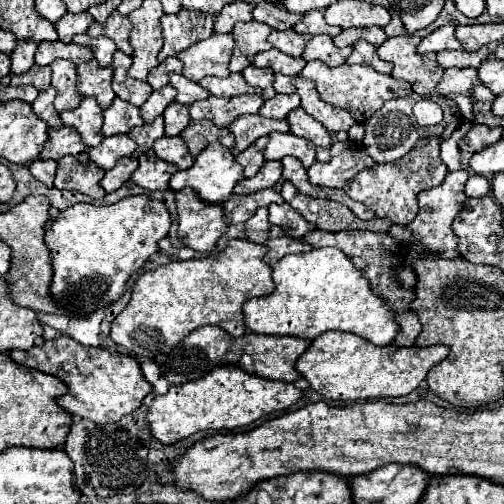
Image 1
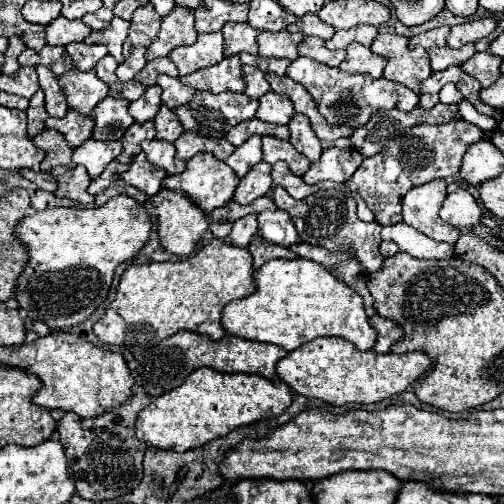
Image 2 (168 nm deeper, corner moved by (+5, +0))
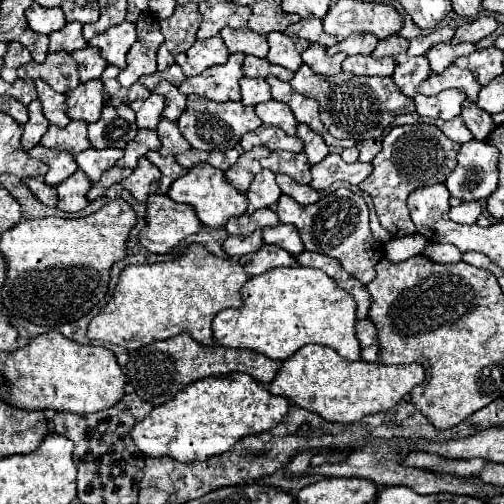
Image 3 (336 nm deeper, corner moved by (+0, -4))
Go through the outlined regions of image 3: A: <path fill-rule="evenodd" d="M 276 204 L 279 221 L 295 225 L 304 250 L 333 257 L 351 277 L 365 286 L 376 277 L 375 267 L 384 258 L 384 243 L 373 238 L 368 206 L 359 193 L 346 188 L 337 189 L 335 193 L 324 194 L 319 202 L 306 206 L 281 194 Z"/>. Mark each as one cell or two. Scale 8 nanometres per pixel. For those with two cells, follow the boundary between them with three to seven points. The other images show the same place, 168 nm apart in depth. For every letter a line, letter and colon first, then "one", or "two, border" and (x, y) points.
A: one

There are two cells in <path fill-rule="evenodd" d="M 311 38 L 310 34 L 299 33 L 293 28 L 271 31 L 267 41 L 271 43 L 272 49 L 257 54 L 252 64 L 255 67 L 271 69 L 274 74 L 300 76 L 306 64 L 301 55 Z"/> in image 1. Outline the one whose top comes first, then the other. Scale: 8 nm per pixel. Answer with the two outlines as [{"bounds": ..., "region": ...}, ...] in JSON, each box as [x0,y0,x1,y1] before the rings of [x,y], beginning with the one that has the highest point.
[{"bounds":[267,28,311,57],"region":[[[292,28],[285,31],[271,31],[267,36],[267,41],[271,43],[272,48],[279,49],[290,57],[301,57],[311,38],[310,34],[302,34]]]},{"bounds":[252,48,306,77],"region":[[[272,48],[257,54],[252,64],[255,67],[271,69],[274,74],[295,77],[300,76],[306,62],[303,57],[290,57],[283,53],[283,51]]]}]

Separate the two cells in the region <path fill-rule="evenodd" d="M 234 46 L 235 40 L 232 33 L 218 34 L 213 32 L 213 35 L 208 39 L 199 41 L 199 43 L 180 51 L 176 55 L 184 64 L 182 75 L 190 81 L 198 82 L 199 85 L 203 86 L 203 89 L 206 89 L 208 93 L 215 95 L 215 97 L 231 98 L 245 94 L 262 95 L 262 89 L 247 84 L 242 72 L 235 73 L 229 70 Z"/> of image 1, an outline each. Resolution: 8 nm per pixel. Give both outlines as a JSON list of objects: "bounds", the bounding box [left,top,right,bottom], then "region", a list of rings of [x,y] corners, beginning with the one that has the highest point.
[{"bounds":[176,32,235,82],"region":[[[213,32],[208,39],[199,41],[176,55],[184,64],[182,75],[193,82],[210,76],[229,77],[231,75],[229,64],[234,46],[235,40],[232,33]]]},{"bounds":[198,72,263,98],"region":[[[231,72],[227,78],[204,77],[198,81],[211,95],[215,97],[231,98],[238,95],[255,94],[262,95],[263,90],[248,85],[243,78],[242,72]]]}]

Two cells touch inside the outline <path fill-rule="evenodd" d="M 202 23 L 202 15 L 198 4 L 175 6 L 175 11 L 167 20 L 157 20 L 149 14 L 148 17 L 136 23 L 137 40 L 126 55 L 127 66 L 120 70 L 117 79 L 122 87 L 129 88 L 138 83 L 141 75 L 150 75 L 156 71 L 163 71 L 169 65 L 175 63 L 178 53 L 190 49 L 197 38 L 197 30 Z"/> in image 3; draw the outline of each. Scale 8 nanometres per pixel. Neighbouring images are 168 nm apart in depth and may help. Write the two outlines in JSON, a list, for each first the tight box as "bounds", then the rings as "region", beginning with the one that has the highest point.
[{"bounds":[157,4,202,71],"region":[[[198,4],[175,6],[175,11],[167,20],[160,20],[164,40],[157,51],[158,71],[163,71],[175,63],[178,53],[190,49],[197,38],[197,30],[202,23]]]},{"bounds":[117,14,164,88],"region":[[[149,14],[136,23],[137,40],[126,55],[127,66],[120,70],[117,79],[122,87],[129,88],[138,83],[141,75],[150,75],[158,71],[156,56],[164,35],[160,29],[160,20]]]}]

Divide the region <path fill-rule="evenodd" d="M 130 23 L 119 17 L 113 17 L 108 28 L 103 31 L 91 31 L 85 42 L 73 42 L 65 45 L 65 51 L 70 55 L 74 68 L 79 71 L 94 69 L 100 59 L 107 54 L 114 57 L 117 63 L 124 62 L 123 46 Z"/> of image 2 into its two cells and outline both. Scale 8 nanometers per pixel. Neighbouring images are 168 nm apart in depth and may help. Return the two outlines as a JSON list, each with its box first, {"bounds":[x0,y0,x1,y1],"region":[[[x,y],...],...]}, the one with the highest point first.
[{"bounds":[86,17,130,64],"region":[[[113,17],[108,28],[103,31],[91,31],[90,35],[86,37],[86,44],[103,44],[108,48],[108,54],[117,63],[122,64],[124,62],[123,46],[128,32],[130,30],[130,23],[119,17]]]},{"bounds":[65,42,108,71],"region":[[[73,42],[65,45],[65,51],[70,55],[74,68],[79,71],[94,69],[100,59],[108,54],[108,48],[103,44],[86,44],[86,42]]]}]

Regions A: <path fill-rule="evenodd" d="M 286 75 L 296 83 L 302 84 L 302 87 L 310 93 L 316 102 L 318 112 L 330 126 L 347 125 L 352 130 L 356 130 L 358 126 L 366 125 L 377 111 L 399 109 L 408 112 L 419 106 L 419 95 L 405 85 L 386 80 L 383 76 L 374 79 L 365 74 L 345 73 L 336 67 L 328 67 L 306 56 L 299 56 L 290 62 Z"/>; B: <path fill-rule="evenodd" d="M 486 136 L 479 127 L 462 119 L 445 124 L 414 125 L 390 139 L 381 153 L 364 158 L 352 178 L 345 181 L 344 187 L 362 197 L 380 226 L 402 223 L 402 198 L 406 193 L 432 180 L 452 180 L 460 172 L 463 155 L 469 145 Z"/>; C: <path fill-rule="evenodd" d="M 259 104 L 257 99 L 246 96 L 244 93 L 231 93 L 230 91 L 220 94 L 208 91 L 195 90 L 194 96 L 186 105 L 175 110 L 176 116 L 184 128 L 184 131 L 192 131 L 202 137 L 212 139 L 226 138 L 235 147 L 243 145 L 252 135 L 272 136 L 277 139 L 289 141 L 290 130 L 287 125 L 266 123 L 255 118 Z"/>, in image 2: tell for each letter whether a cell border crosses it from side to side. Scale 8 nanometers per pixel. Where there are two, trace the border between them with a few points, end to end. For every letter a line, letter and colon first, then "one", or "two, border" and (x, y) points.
A: one
B: one
C: two, border (254, 118), (252, 117), (236, 124), (225, 137)

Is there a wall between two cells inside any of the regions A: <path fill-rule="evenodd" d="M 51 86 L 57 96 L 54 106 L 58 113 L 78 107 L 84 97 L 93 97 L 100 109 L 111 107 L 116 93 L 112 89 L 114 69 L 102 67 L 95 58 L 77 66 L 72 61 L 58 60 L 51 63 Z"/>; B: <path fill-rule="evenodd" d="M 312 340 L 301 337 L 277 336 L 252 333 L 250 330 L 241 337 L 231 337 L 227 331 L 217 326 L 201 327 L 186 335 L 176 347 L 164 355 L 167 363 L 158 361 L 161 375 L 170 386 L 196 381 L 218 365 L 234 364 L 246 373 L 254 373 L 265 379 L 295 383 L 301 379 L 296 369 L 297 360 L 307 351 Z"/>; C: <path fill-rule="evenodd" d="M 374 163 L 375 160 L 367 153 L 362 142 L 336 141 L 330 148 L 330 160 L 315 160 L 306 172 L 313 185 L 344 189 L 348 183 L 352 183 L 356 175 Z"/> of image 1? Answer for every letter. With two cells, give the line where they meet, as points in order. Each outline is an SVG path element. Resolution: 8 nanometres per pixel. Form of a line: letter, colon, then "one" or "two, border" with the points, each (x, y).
A: two, border (78, 66), (76, 68), (76, 89), (84, 96)
B: one
C: one

